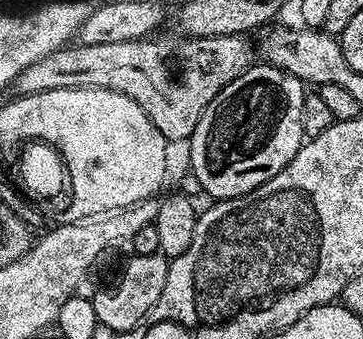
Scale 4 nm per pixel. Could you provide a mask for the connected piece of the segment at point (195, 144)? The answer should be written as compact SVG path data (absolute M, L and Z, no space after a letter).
M257 62L215 94L187 141L193 176L210 201L239 198L263 186L295 158L303 143L301 115L306 91L306 85L289 72Z

